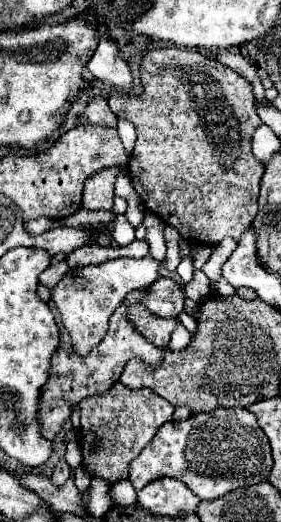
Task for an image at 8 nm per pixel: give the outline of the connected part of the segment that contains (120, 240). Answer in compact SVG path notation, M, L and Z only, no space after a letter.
M124 214L117 215L115 219L116 224L112 232L112 237L120 247L127 246L135 240L135 230L125 220Z

